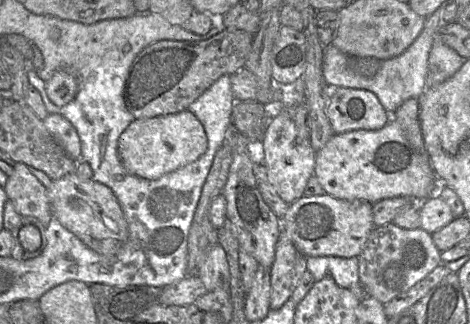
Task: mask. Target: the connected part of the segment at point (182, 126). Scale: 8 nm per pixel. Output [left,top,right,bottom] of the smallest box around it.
[118,110,207,180]

